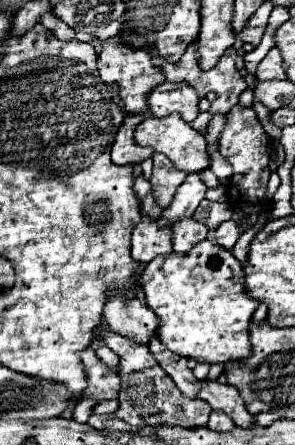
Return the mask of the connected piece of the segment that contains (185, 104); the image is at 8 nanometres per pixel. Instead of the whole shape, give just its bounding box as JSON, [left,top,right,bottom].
[147,82,199,122]

